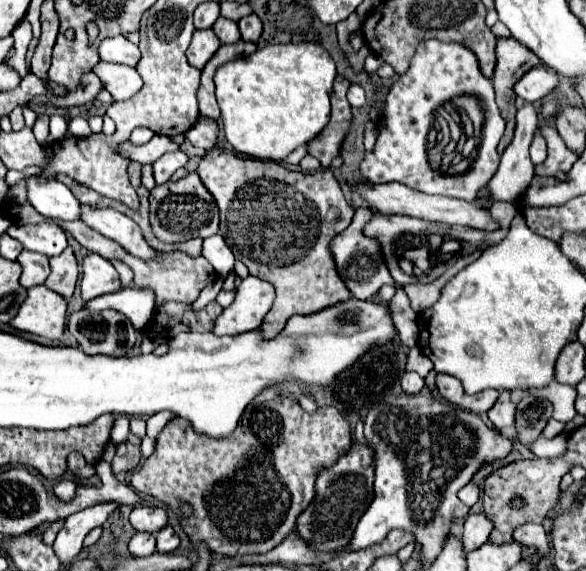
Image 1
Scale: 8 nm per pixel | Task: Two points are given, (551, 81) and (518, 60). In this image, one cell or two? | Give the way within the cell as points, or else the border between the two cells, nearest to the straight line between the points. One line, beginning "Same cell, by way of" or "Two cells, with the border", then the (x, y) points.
Two cells, with the border (516, 96), (512, 86), (527, 71), (541, 65)

